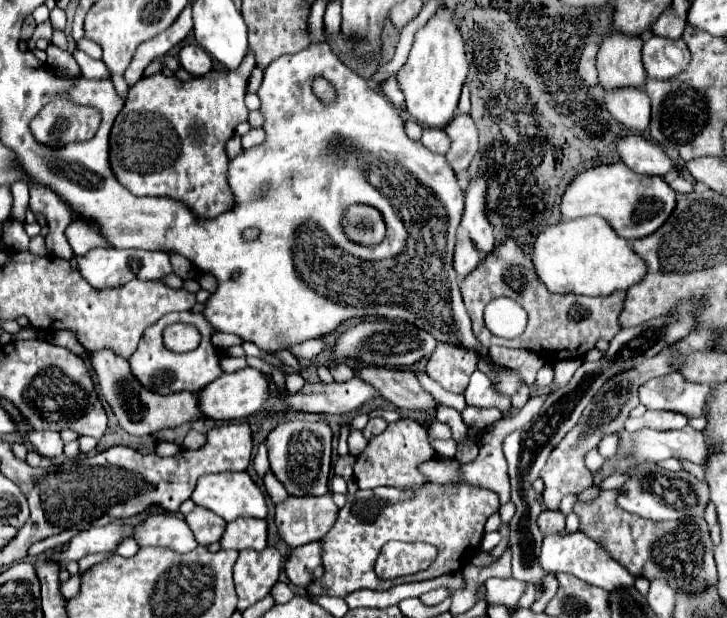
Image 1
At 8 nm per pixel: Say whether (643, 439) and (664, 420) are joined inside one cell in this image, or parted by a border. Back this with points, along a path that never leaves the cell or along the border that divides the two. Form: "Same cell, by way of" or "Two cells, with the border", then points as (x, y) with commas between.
Two cells, with the border (626, 428), (630, 432), (635, 432), (641, 429), (654, 429), (657, 431), (666, 431), (680, 429), (689, 425)

